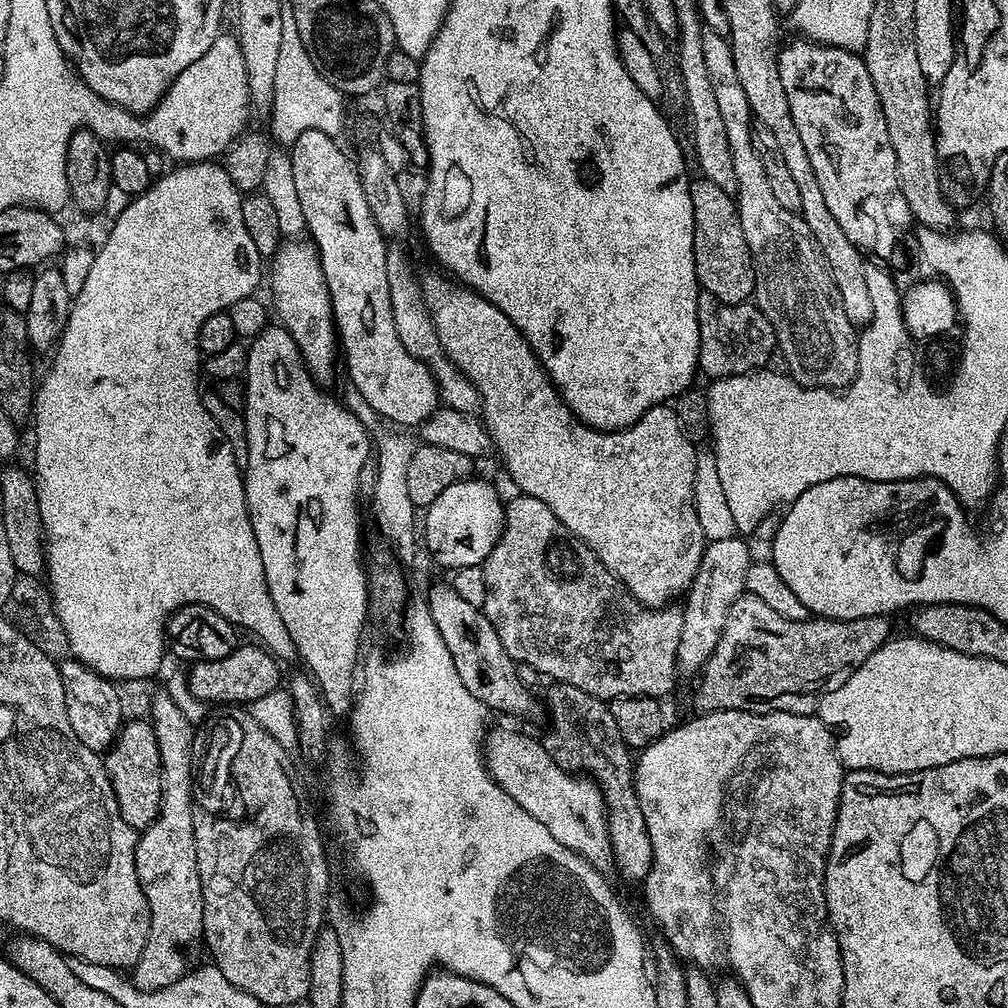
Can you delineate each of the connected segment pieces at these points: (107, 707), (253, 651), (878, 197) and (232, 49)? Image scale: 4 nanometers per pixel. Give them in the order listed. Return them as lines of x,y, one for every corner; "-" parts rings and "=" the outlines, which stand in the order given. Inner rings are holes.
67,658
60,660
58,667
62,678
62,690
66,690
66,714
70,714
70,727
74,734
90,750
98,754
107,753
120,734
120,726
125,723
124,704
120,701
120,692
113,681
105,676
91,672
81,660
=
241,643
233,652
226,654
226,658
195,661
191,665
192,673
187,673
186,676
188,688
202,702
209,705
212,703
248,706
253,700
266,698
266,694
277,691
281,687
281,661
277,660
267,647
256,644
=
796,38
793,44
785,43
780,50
778,72
782,74
782,86
786,90
786,98
790,102
790,114
794,118
794,126
798,126
798,134
802,137
802,146
806,146
806,154
810,154
810,166
814,166
814,174
818,174
818,186
822,186
822,195
826,198
826,206
830,214
834,214
838,226
842,226
846,238
854,242
854,246
865,253
873,252
876,258
881,258
890,247
889,235
898,233
899,227
909,225
914,221
910,207
902,194
900,175
898,174
898,158
894,158
894,146
890,146
890,130
886,130
886,118
882,114
882,106
878,102
878,90
874,90
874,82
870,78
870,70
866,70
863,59
857,53
847,52
845,48
829,48
826,44
817,44
807,38
=
221,34
198,62
172,80
160,103
146,114
146,122
148,116
152,122
172,122
172,138
188,138
188,162
212,160
223,157
245,131
248,108
248,75
239,39

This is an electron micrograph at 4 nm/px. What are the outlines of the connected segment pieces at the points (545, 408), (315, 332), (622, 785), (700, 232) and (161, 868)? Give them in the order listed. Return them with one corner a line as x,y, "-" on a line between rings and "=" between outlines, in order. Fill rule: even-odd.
424,276
420,282
420,289
424,291
424,301
428,307
428,313
432,315
434,328
438,338
442,342
442,350
447,354
448,359
474,382
474,386
480,395
480,407
482,409
482,419
488,427
488,433
492,439
493,449
504,459
502,468
509,472
511,478
520,487
521,493
526,496
538,498
538,502
546,502
550,510
574,534
578,539
583,540
585,546
600,559
602,566
606,570
614,573
619,580
628,587
628,593
640,604
645,604
647,608
663,608
671,605
675,596
683,597
690,585
692,579
696,576
698,566
702,562
702,554
706,547
706,539
703,534
702,525
698,520
698,514
695,512
695,472
696,472
696,451
697,445
689,440
687,434
682,430
678,422
678,414
675,407
668,404
660,404
652,408
641,420
636,420
629,426
618,432
602,432
599,428
592,428
588,424
583,424
581,420
572,414
568,404
560,397
560,392
552,385
552,379
548,377
548,372
540,364
540,359
534,354
534,350
526,342
526,338
520,333
519,328
498,310
486,298
476,295
470,288
465,288
451,279
443,280
440,276
=
288,238
276,249
276,254
271,257
270,264
272,264
272,300
270,299
270,304
274,309
275,319
277,316
280,319
277,321
294,338
294,342
304,359
304,365
308,368
309,377
321,386
328,386
328,383
336,376
338,333
336,321
332,319
332,299
326,286
326,278
322,274
320,252
311,239
=
559,682
547,686
548,729
542,735
543,746
562,770
590,774
600,785
608,809
608,833
615,871
620,871
628,880
642,882
652,868
652,843
636,793
633,749
624,743
618,722
605,701
586,694
586,690
578,690
578,686
=
705,178
693,179
688,185
690,202
694,206
694,266
703,291
714,294
721,304
742,304
755,293
756,264
752,260
750,246
746,246
746,234
742,234
740,211
736,209
734,196
=
160,690
160,693
152,700
152,716
150,715
150,723
154,730
154,738
158,738
158,756
160,758
160,812
156,815
156,820
139,833
136,841
136,869
138,870
138,880
142,886
142,890
146,894
146,902
150,906
150,934
146,946
142,950
142,954
138,958
138,962
131,969
130,979
136,985
139,992
153,992
154,990
162,990
166,986
174,986
174,982
178,982
184,977
184,973
189,971
188,951
197,943
198,945
204,939
204,927
202,926
202,914
204,913
204,899
202,898
202,882
200,881
200,871
198,870
198,858
196,857
196,839
194,838
194,788
192,792
192,728
193,721
188,720
182,710
178,710
178,706
174,706
174,698
168,696
167,691

